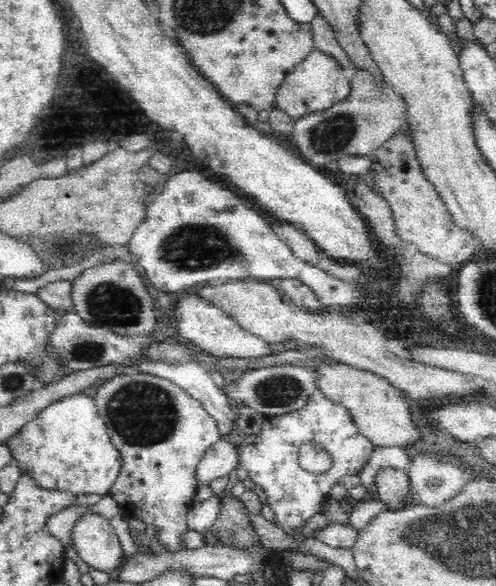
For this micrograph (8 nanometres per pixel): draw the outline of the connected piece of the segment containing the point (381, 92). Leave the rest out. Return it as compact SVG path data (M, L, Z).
M354 70L351 73L352 90L344 100L330 108L306 113L294 121L290 140L304 162L322 168L326 164L338 162L342 156L369 156L396 132L404 129L403 99L392 92L386 82L382 83L384 88L379 88L366 72Z

